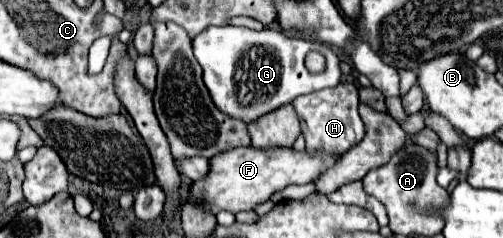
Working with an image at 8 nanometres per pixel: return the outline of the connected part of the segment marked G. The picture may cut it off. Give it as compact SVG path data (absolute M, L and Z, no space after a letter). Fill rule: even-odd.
M206 27L202 33L198 33L192 39L192 47L194 47L194 55L204 71L204 85L210 91L210 97L214 101L214 105L218 105L218 109L234 119L244 121L246 125L250 125L252 121L256 121L258 117L292 103L298 95L304 93L312 93L324 87L336 87L342 79L342 71L340 71L340 57L332 51L330 45L320 43L320 41L308 41L302 37L288 37L280 31L274 29L262 29L262 31L252 31L246 27ZM308 51L318 51L326 57L326 69L322 73L310 73L304 65L304 59L308 55Z

